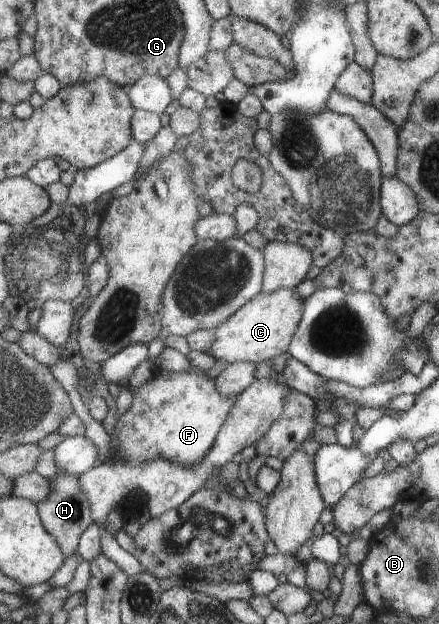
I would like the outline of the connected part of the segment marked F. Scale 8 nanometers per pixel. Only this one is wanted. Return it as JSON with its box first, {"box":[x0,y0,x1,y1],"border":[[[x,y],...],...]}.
{"box":[110,364,238,467],"border":[[[154,364],[152,371],[152,381],[142,389],[133,389],[130,409],[116,421],[116,436],[112,435],[110,452],[113,455],[110,461],[136,465],[144,464],[146,460],[164,458],[184,467],[201,464],[210,453],[217,436],[220,435],[238,396],[224,397],[217,389],[215,379],[207,376],[206,371],[202,369],[168,372]]]}

